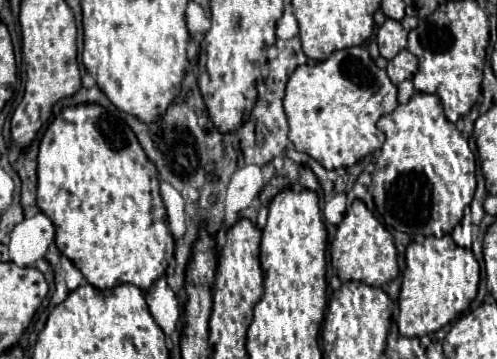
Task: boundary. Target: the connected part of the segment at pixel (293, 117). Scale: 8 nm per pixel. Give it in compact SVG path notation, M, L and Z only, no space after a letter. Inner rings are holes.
M337 50L327 60L319 62L319 64L299 66L289 76L289 82L285 88L285 98L283 98L283 108L285 108L287 122L289 122L289 140L295 144L295 148L299 152L309 154L327 170L335 170L341 166L343 168L353 166L355 162L359 162L369 152L379 150L383 146L385 136L377 130L375 124L383 114L393 112L399 104L397 102L397 86L391 84L387 72L379 70L373 62L367 62L363 66L345 64L345 66L349 66L349 70L341 70L343 68L341 63L345 58L346 52Z

